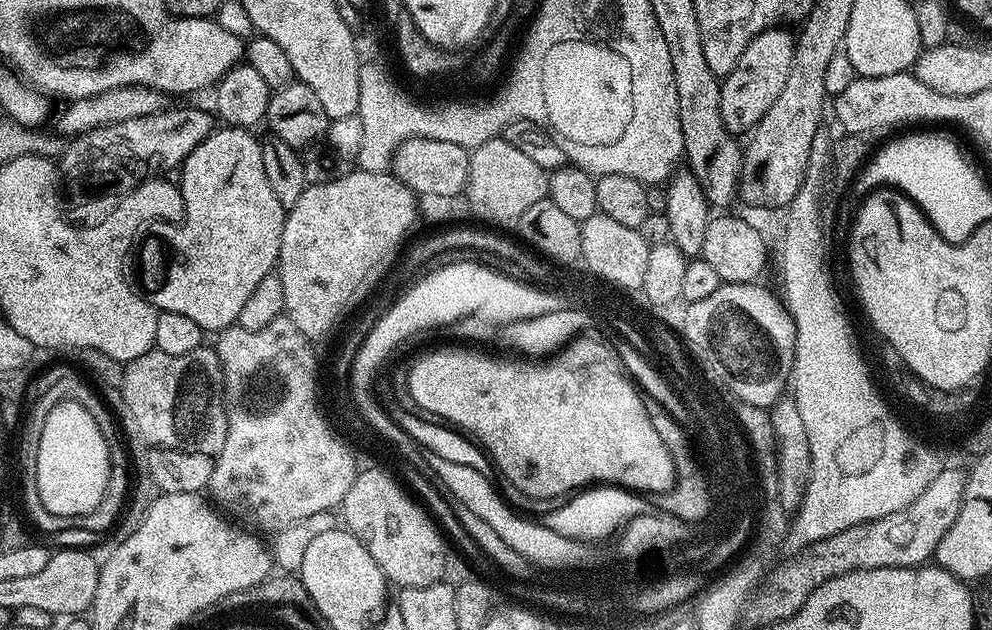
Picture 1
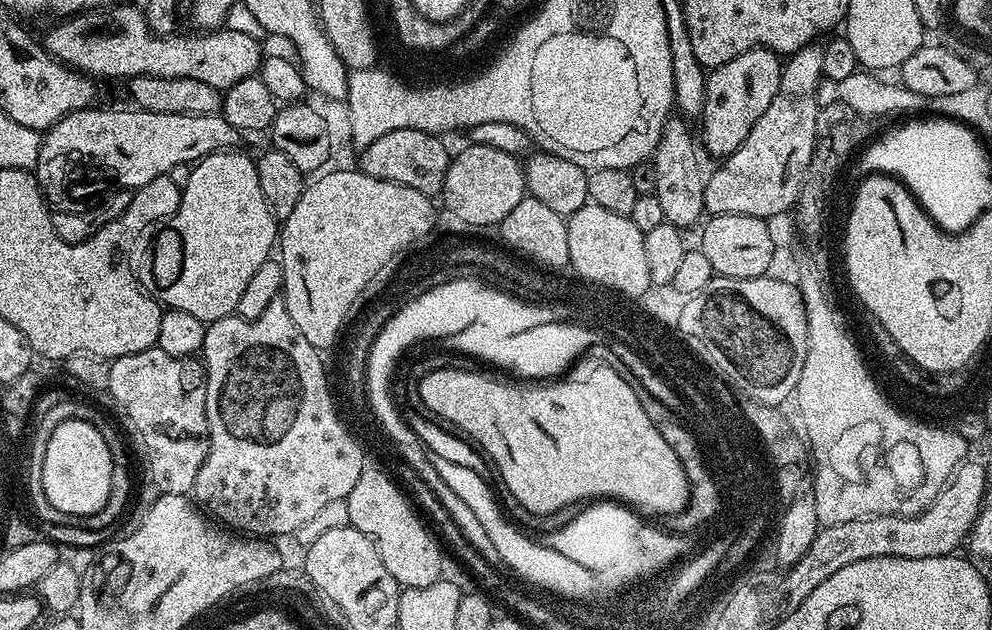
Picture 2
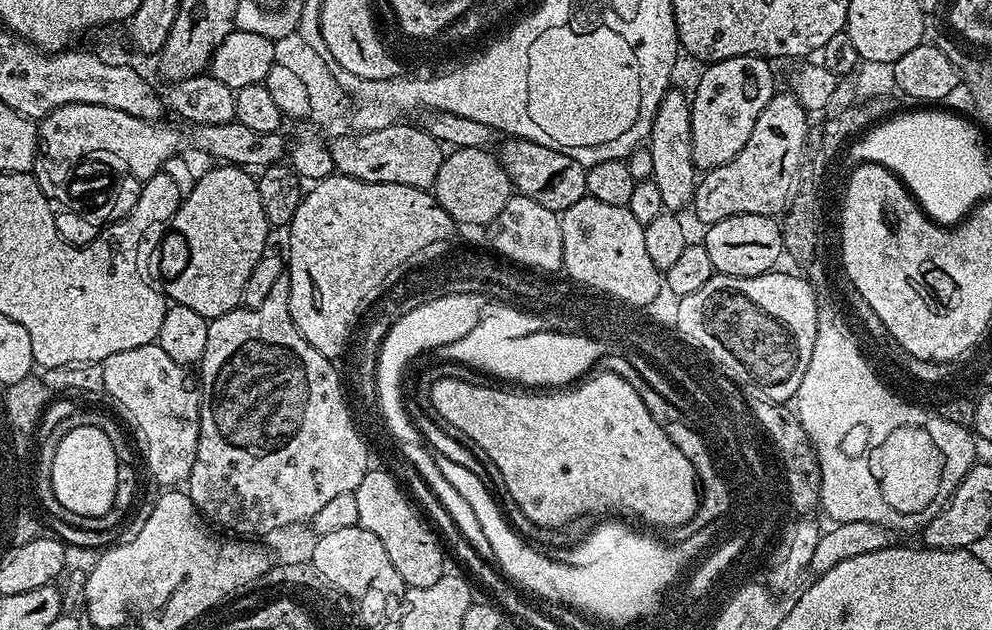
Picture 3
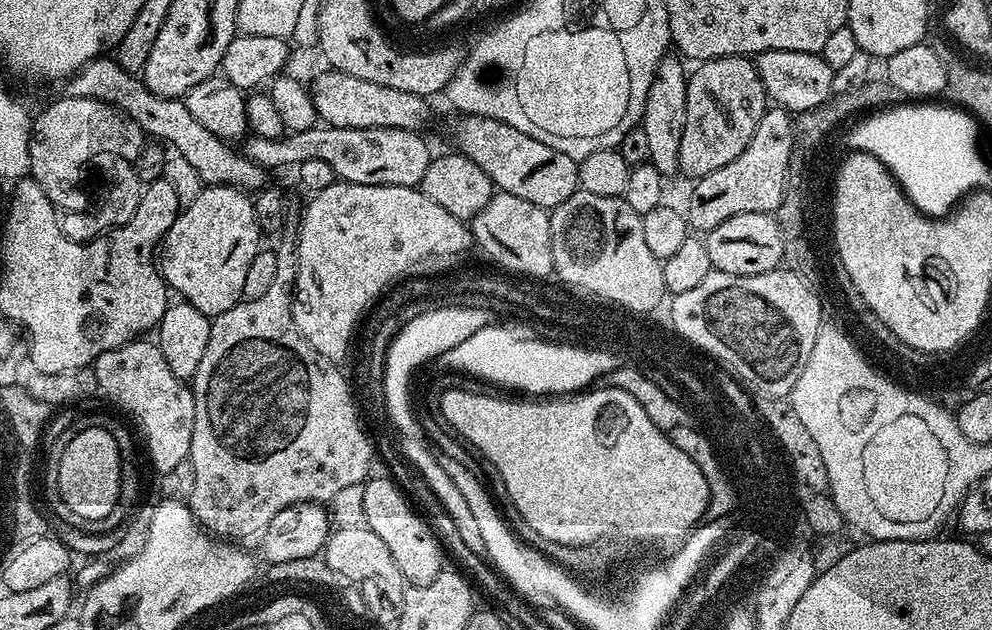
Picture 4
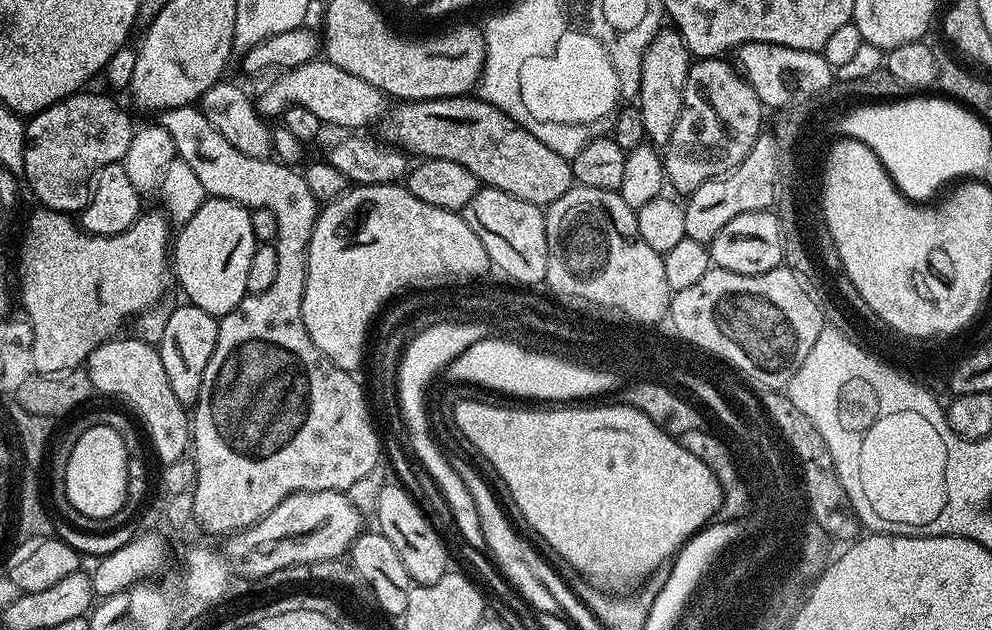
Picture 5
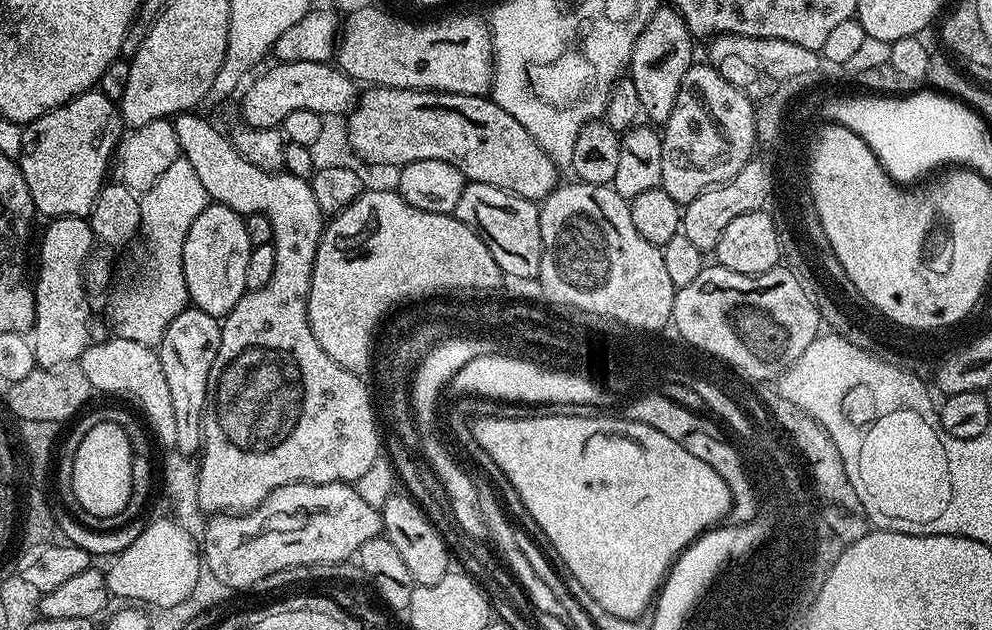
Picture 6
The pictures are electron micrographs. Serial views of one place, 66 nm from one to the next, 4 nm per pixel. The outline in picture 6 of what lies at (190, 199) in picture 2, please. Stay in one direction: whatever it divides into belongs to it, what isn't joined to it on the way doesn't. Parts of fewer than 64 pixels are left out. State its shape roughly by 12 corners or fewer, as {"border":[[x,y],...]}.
{"border":[[209,202],[182,246],[189,301],[223,318],[246,291],[244,216]]}

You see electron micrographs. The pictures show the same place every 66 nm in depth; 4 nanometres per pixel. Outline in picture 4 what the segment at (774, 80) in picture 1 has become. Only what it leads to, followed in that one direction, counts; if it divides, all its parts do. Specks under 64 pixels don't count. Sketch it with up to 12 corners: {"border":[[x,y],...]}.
{"border":[[746,56],[697,63],[679,171],[734,162],[769,97]]}

